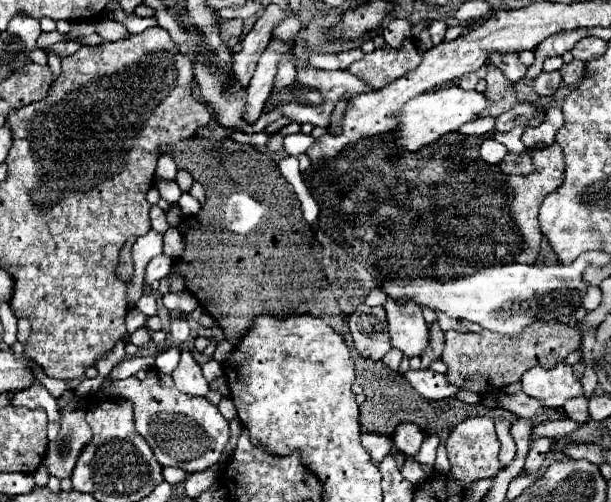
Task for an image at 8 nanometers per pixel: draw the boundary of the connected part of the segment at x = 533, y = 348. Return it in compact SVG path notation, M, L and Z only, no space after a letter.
M536 321L520 335L500 335L494 331L482 333L446 333L446 345L442 353L442 361L448 367L448 381L458 389L474 391L484 395L484 391L498 391L510 383L518 383L520 377L532 369L536 363L540 367L552 369L562 363L568 353L572 353L580 345L580 335L574 327L558 323L558 321Z

